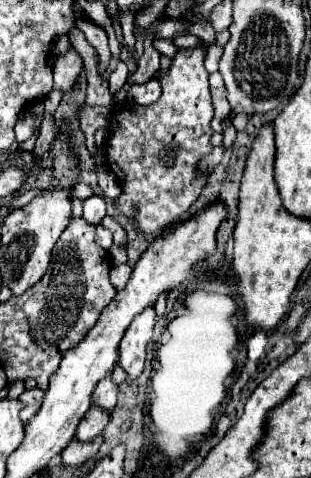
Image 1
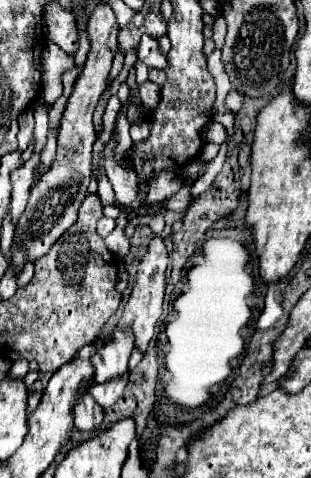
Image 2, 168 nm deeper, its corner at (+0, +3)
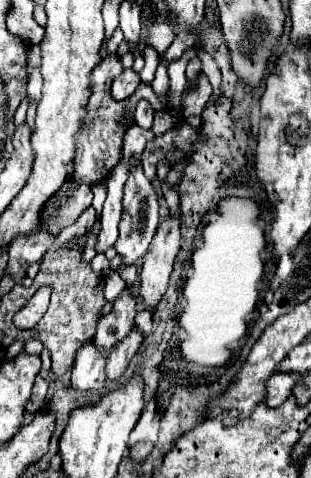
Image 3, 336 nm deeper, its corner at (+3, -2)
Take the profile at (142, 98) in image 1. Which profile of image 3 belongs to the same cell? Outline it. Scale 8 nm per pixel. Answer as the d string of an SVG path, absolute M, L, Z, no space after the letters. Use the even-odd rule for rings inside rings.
M141 99L137 103L137 109L135 109L135 123L141 125L141 127L145 127L145 129L149 129L151 123L153 123L153 115L155 115L155 109L151 107L151 103L145 101L145 99Z

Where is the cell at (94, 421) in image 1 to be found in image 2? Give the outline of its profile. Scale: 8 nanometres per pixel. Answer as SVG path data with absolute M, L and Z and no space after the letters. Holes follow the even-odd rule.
M128 372L124 374L124 378L112 378L112 382L94 384L92 386L92 396L102 408L110 408L122 396L122 392L126 388L126 382L128 382Z

